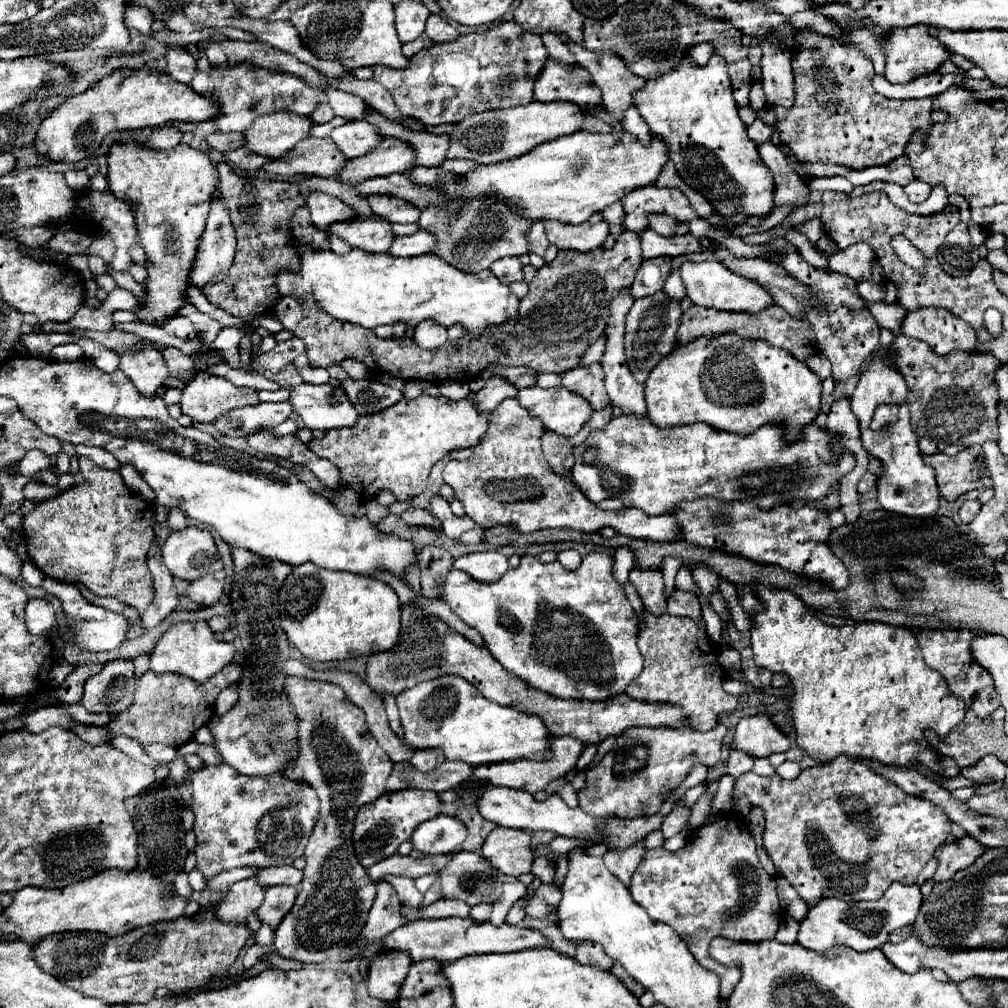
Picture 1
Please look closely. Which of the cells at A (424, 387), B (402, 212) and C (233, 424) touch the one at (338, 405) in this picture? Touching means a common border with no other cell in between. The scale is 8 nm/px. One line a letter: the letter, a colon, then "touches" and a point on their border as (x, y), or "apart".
A: apart
B: apart
C: touches (291, 404)

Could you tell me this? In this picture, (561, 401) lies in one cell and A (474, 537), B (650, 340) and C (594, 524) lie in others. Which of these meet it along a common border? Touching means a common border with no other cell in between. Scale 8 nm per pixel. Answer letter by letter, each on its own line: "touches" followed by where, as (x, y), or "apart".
A: apart
B: apart
C: touches (530, 414)

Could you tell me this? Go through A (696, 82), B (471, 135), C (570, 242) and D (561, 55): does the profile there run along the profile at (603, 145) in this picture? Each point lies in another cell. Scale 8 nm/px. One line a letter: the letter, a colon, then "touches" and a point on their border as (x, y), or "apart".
A: touches (665, 145)
B: touches (530, 150)
C: touches (572, 223)
D: apart

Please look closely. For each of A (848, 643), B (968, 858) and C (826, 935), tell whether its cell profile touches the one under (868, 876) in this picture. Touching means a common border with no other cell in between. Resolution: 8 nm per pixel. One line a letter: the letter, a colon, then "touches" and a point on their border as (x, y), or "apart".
A: touches (839, 755)
B: touches (941, 844)
C: touches (862, 900)

